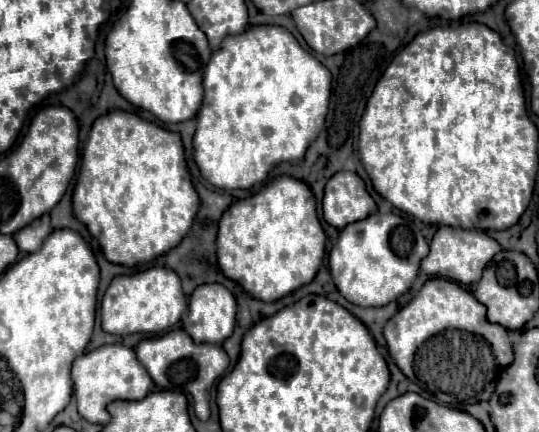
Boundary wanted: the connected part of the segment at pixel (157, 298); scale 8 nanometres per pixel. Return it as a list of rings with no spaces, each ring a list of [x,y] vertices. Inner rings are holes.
[[[155,266],[133,276],[117,276],[101,300],[101,328],[109,334],[163,334],[173,328],[187,308],[181,280],[173,270]]]

